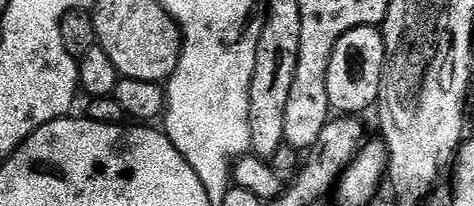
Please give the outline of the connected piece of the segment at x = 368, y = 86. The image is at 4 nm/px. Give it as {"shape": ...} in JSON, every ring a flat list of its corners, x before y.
{"shape":[[361,26,352,28,352,32,344,32,336,44,328,64,328,100,331,111,342,116,362,116,366,109,373,107,380,96,380,80,384,76,384,60,386,59,386,45,382,39,382,32,376,26]]}

